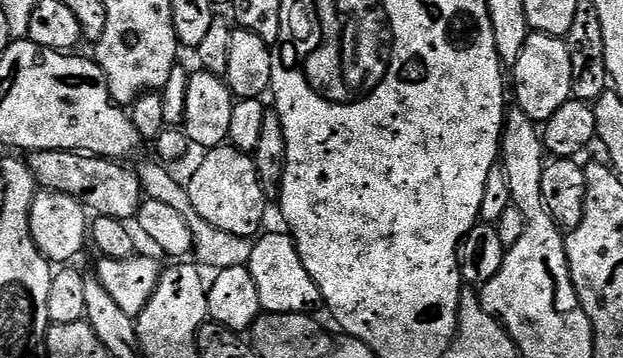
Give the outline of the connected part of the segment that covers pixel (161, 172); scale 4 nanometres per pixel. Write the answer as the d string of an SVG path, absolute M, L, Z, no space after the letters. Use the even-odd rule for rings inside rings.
M147 160L139 166L136 165L135 171L139 182L142 184L143 193L147 198L158 200L161 204L171 205L177 212L181 213L181 216L185 216L186 222L190 224L190 230L195 236L193 254L196 263L204 269L209 270L211 268L213 272L225 268L250 265L255 248L254 241L247 237L237 237L233 236L232 233L221 232L220 229L213 228L207 221L202 220L192 206L192 200L189 199L186 187L171 176L168 171L170 169L166 165L163 165L160 161L154 161Z

